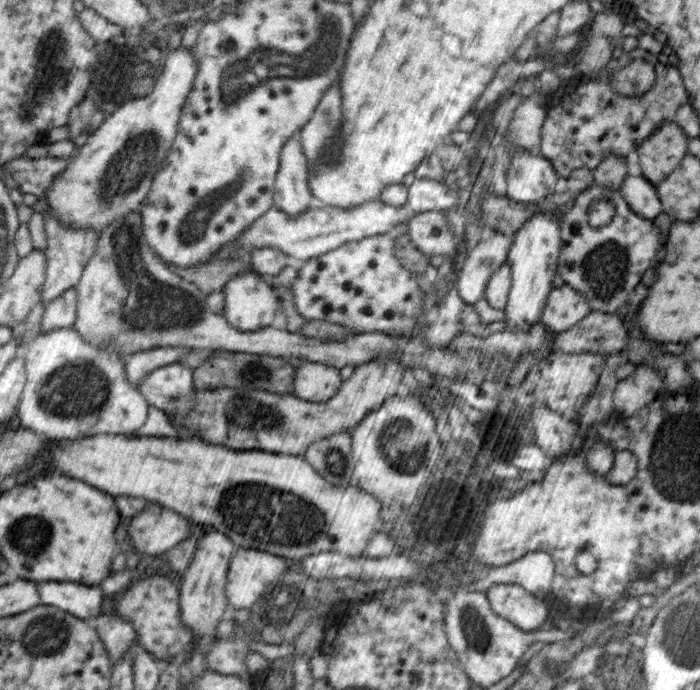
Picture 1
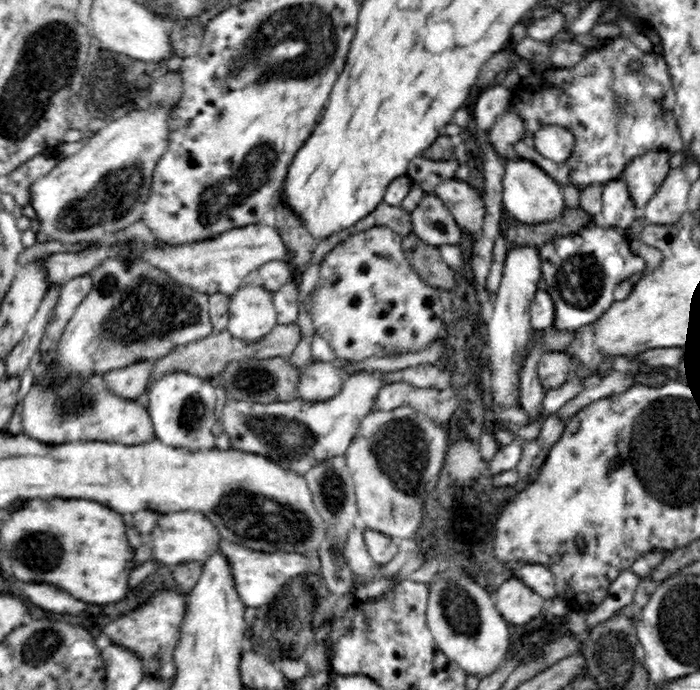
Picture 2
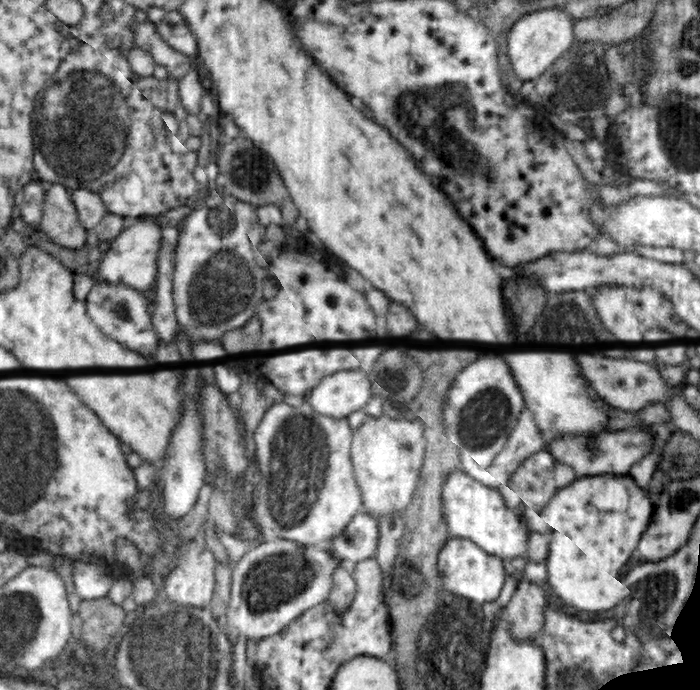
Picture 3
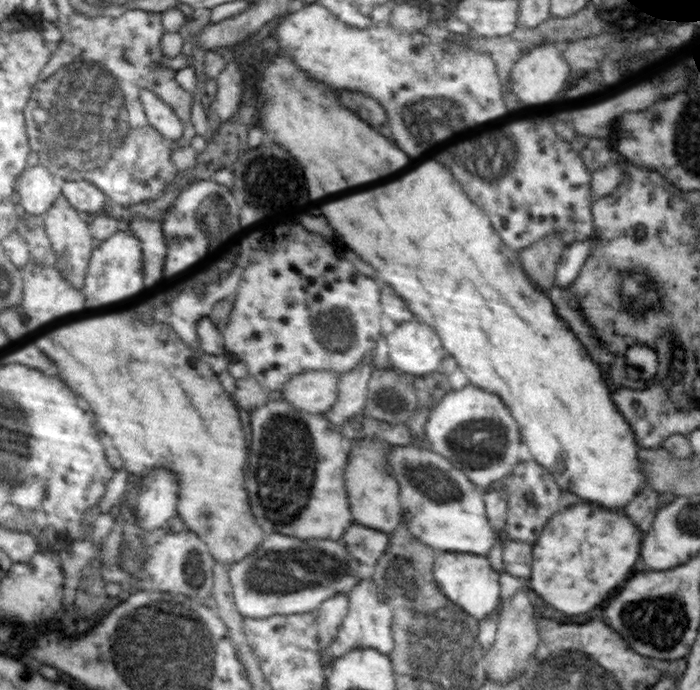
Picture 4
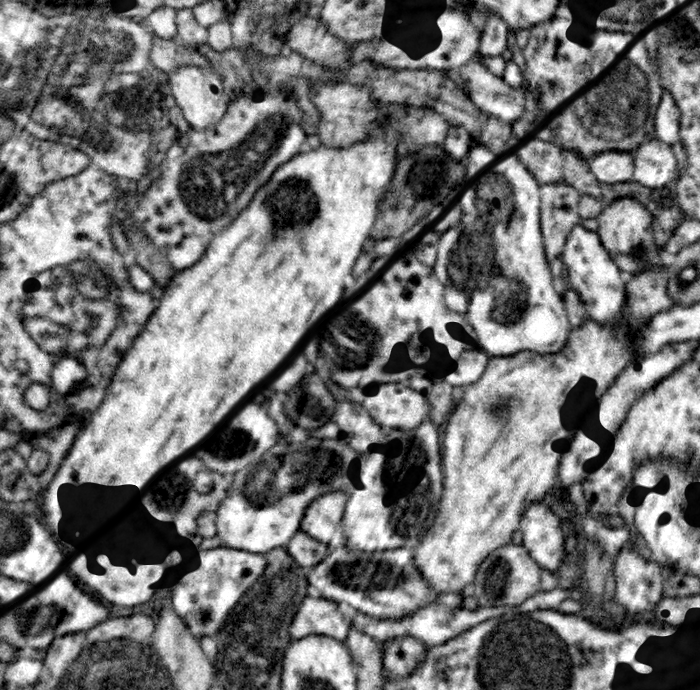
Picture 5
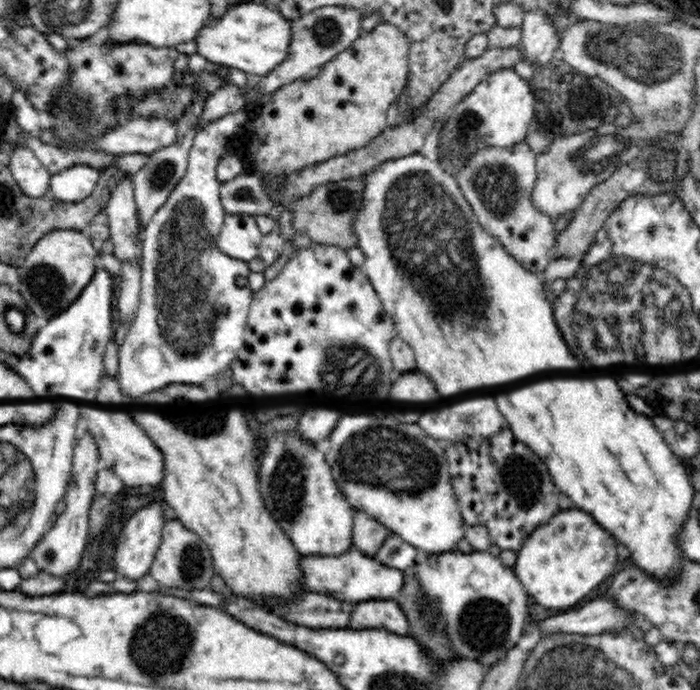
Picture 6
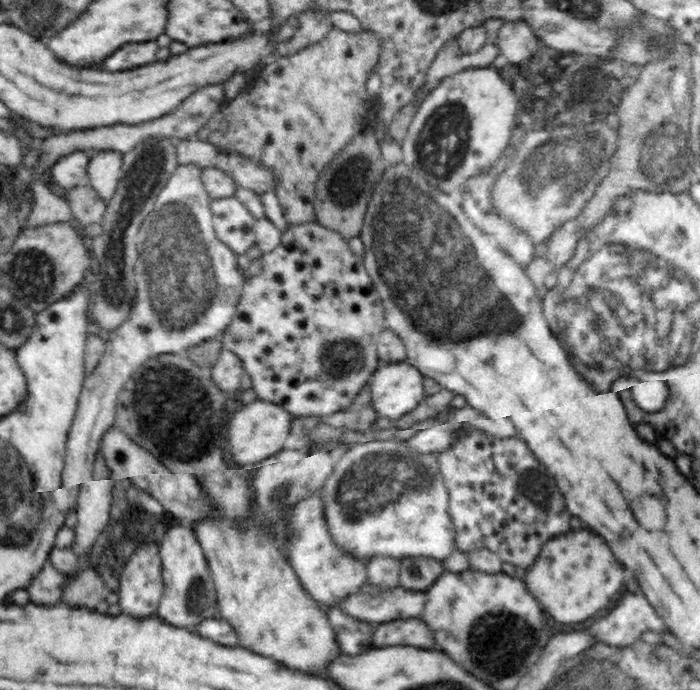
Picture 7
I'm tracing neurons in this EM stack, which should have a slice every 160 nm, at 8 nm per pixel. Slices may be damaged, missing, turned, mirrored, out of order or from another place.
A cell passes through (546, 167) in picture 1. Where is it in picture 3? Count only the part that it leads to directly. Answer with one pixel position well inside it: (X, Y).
(133, 261)

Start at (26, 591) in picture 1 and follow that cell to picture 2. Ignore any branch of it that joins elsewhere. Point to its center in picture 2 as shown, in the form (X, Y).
(5, 612)

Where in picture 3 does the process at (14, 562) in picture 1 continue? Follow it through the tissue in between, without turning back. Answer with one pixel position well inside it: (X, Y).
(589, 532)

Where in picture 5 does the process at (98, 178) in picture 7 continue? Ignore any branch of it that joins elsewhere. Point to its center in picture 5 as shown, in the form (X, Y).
(559, 213)

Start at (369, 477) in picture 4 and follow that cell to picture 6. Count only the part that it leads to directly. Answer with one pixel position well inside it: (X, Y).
(368, 537)

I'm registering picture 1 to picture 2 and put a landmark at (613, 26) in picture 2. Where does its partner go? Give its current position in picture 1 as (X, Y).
(615, 27)

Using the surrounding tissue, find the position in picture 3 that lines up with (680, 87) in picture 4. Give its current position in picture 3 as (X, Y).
(682, 108)

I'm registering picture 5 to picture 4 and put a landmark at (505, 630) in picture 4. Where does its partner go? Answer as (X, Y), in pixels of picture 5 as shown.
(184, 620)

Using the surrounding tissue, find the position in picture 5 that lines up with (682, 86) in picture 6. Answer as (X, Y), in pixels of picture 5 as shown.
(39, 81)

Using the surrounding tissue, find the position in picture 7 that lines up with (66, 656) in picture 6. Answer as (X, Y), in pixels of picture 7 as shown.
(83, 672)

